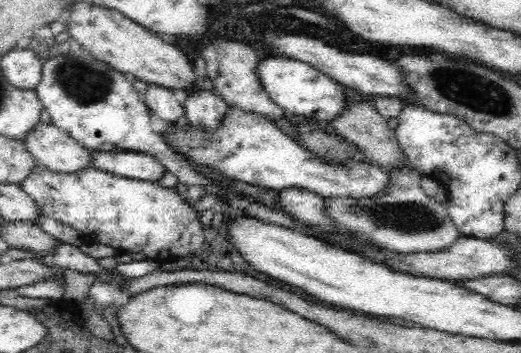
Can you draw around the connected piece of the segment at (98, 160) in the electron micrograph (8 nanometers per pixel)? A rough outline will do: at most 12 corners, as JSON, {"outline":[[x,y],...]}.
{"outline":[[91,152],[91,166],[155,182],[166,169],[137,152]]}

